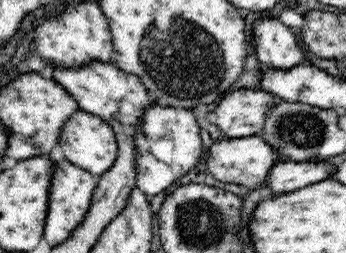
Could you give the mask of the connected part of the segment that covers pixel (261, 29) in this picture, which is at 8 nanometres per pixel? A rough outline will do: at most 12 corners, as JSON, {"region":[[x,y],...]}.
{"region":[[278,16],[255,22],[260,63],[282,71],[310,63]]}

